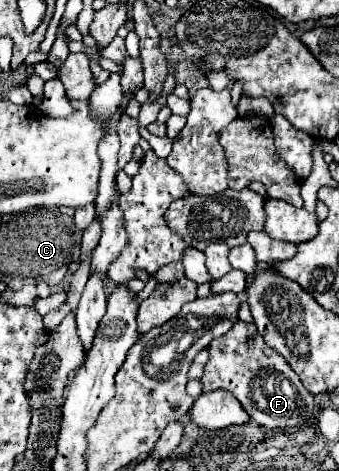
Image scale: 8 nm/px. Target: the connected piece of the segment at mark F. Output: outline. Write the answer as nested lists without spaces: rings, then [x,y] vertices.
[[[235,322],[233,328],[209,346],[209,362],[203,372],[203,392],[229,390],[245,412],[265,430],[293,430],[315,418],[315,396],[307,392],[289,362],[271,350],[255,324]]]

